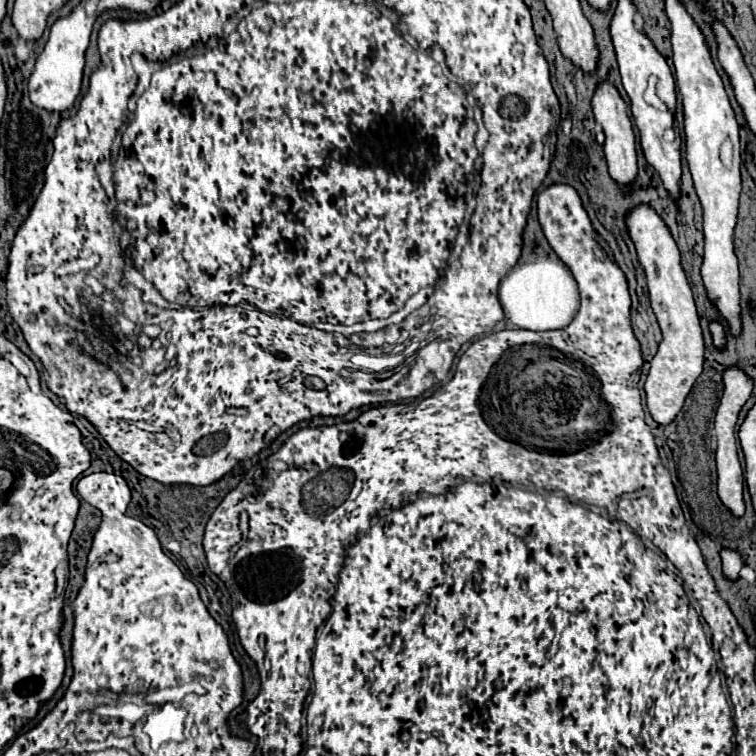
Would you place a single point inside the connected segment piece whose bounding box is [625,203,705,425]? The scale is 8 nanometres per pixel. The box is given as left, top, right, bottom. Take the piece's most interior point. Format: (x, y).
(679, 361)

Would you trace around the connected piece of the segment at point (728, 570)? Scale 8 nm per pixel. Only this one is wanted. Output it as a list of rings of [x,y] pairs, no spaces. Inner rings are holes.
[[[721,549],[719,555],[721,555],[721,561],[723,561],[723,575],[729,581],[737,581],[739,579],[739,571],[745,565],[741,555],[737,551],[731,551],[731,549]]]

